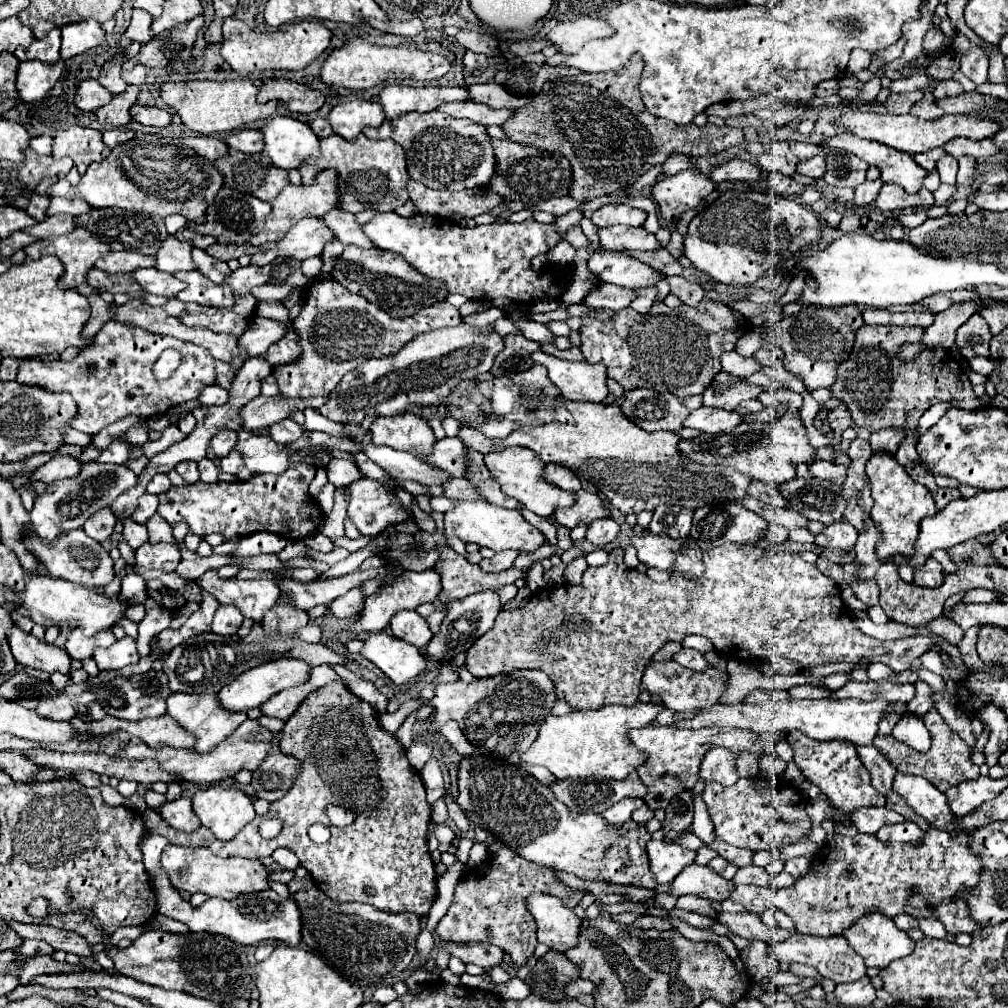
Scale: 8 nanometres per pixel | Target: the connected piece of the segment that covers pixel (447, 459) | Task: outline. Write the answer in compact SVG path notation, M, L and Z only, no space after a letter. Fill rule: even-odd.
M444 437L434 443L430 455L426 455L426 463L450 473L450 475L464 475L466 473L466 445L458 437Z

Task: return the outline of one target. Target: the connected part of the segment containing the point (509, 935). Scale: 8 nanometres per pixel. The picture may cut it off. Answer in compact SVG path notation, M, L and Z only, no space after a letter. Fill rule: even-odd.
M494 843L488 847L489 858L484 866L484 874L480 877L464 877L456 885L454 901L448 909L448 913L440 919L436 933L446 941L458 941L458 943L478 943L486 941L492 945L498 945L506 953L510 953L516 967L526 965L528 957L534 955L536 947L536 923L534 917L526 911L524 899L534 893L550 893L562 899L564 905L574 909L574 905L584 897L584 891L574 891L566 885L562 885L552 869L540 867L536 863L526 861L516 851L502 843Z

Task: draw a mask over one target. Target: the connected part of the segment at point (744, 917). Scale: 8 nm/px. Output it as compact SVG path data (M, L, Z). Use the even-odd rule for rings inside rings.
M718 913L718 923L726 925L734 935L746 939L762 939L768 944L776 944L790 938L791 932L781 929L777 924L766 927L762 917L754 913ZM777 927L777 931L776 928Z

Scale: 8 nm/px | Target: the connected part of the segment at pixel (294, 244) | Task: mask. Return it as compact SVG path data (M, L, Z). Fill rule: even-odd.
M304 219L296 223L270 251L278 257L290 257L304 261L320 255L326 241L334 239L334 233L322 223L322 219Z

